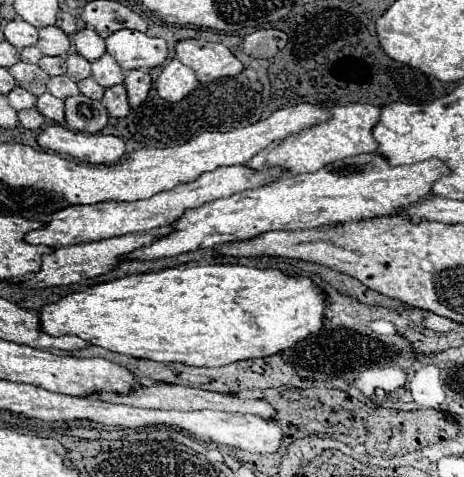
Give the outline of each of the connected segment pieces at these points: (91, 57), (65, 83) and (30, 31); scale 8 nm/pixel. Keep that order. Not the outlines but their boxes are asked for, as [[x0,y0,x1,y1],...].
[[73,29,105,61],[47,75,79,99],[5,19,39,49]]

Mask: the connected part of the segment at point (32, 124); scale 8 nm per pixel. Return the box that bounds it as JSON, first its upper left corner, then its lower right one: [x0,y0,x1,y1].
[19,107,45,129]

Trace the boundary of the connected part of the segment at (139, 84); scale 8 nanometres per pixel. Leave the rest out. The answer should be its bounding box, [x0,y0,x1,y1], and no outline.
[123,69,151,109]

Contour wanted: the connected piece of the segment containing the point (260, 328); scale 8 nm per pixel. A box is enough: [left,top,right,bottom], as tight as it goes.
[39,263,325,367]

